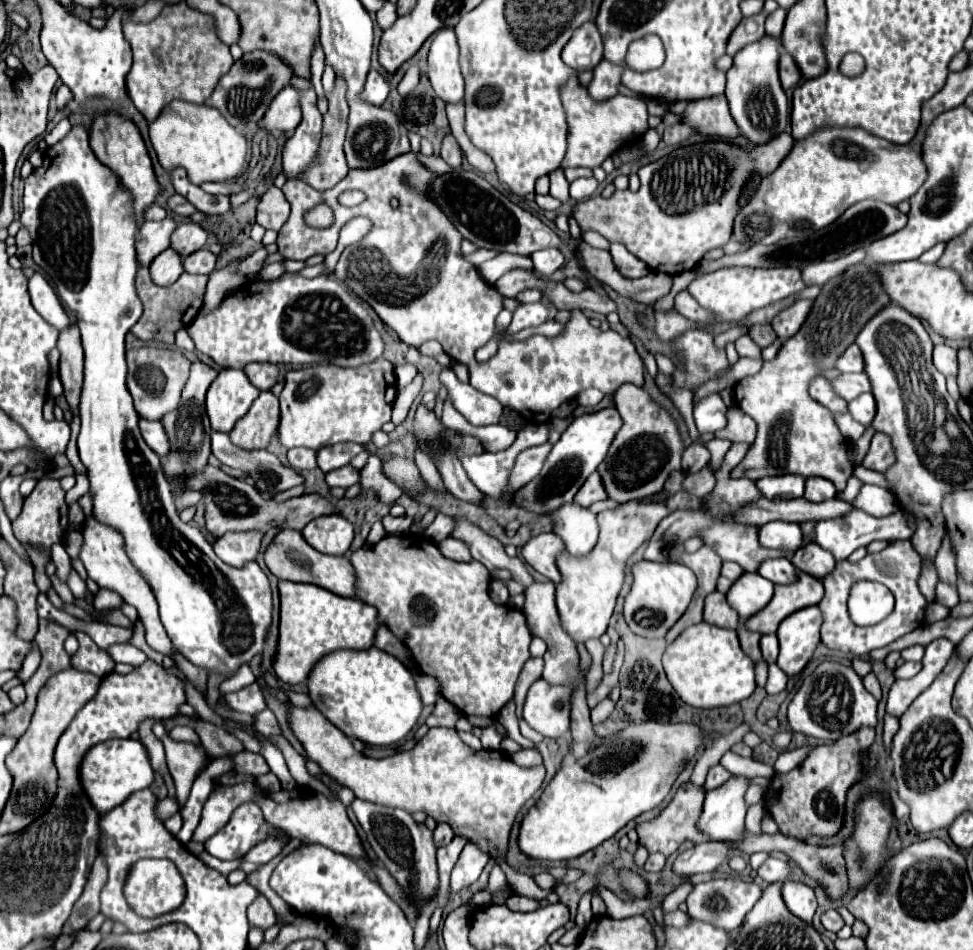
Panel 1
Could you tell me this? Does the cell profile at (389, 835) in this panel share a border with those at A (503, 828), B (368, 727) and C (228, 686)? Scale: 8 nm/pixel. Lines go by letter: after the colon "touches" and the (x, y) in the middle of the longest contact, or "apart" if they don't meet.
A: touches (384, 805)
B: apart
C: apart

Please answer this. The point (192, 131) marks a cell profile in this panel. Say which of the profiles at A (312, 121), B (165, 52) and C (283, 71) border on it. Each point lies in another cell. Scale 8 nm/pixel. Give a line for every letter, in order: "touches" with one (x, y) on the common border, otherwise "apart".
A: apart
B: touches (176, 99)
C: touches (226, 118)

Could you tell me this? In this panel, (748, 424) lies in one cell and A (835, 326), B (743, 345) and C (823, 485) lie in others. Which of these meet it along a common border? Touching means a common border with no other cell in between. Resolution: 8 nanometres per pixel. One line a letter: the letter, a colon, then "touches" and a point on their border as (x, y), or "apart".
A: touches (752, 419)
B: apart
C: apart

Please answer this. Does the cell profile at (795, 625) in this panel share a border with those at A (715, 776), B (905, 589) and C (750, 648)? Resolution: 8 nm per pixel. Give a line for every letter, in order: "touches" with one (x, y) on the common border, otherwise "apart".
A: apart
B: touches (821, 625)
C: apart

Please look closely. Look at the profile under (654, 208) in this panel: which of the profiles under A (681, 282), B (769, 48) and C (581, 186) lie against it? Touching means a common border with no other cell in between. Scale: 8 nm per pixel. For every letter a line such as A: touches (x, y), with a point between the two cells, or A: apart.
A: touches (683, 271)
B: touches (771, 139)
C: touches (587, 197)

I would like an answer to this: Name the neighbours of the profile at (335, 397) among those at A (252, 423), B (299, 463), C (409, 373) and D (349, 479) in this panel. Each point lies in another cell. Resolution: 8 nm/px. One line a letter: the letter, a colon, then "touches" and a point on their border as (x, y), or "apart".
A: touches (279, 414)
B: touches (303, 447)
C: touches (395, 378)
D: apart

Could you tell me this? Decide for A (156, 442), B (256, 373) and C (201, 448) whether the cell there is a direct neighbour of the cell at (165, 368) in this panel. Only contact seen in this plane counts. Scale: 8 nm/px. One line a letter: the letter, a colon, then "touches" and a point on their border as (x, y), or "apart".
A: touches (150, 419)
B: apart
C: touches (181, 391)

